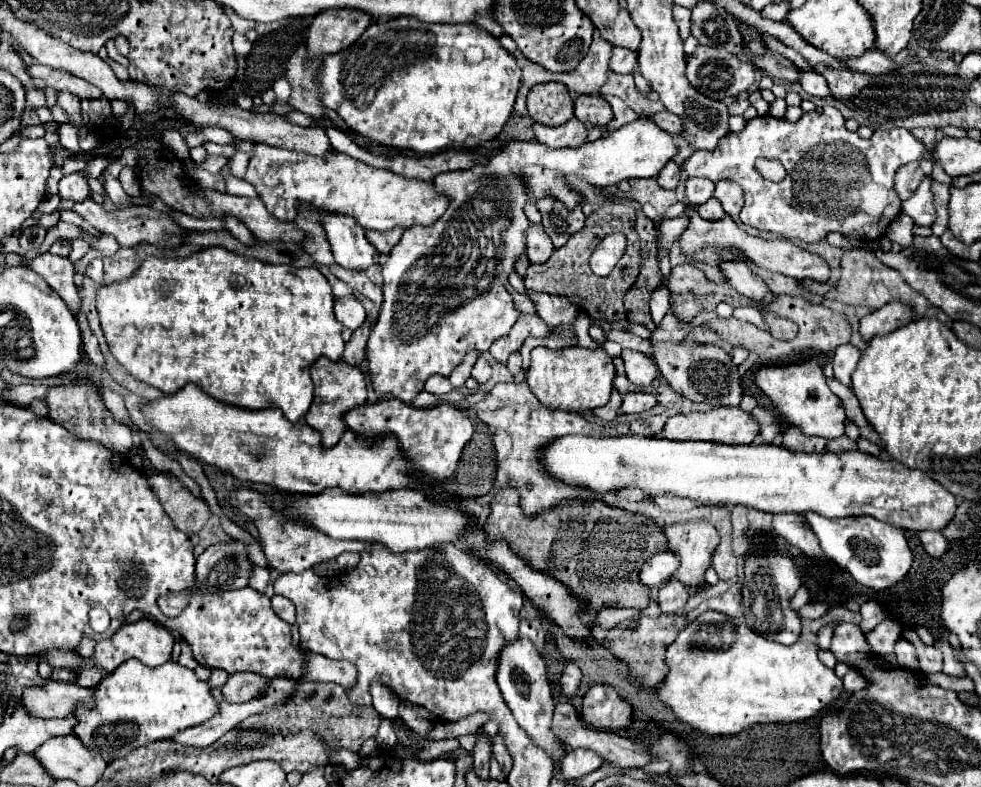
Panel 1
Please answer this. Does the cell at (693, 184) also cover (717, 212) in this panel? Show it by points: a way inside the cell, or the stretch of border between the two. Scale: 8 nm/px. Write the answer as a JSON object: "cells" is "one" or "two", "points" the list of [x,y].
{"cells":"two","points":[[696,206],[706,203],[709,199],[711,199],[711,197],[714,196]]}

